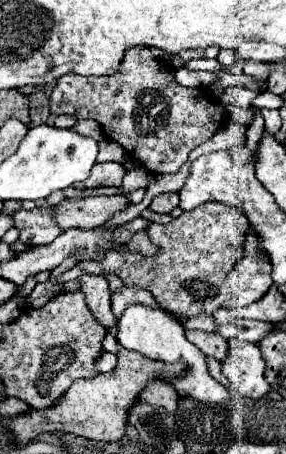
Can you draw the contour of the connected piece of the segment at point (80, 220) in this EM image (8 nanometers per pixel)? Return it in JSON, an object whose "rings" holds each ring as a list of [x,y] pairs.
{"rings":[[[114,195],[114,197],[88,197],[88,199],[64,199],[64,213],[60,213],[60,229],[96,229],[102,227],[106,221],[114,217],[114,213],[124,211],[130,203],[124,195]]]}

